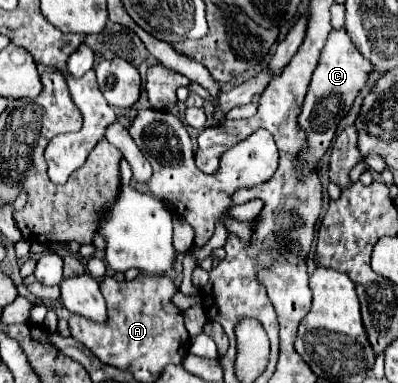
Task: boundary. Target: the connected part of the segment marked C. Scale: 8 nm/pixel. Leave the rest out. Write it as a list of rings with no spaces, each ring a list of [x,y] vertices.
[[[344,29],[332,31],[322,53],[320,53],[320,61],[312,73],[302,111],[298,115],[300,129],[308,131],[306,133],[308,135],[306,137],[308,147],[296,159],[298,163],[302,163],[302,173],[310,175],[314,171],[314,167],[318,165],[318,161],[322,159],[326,149],[330,147],[330,141],[336,133],[340,119],[348,113],[348,107],[352,105],[358,91],[364,87],[370,71],[372,71],[370,63],[366,63],[366,59],[362,59],[362,55],[358,55],[356,47],[350,43],[350,37],[346,35],[346,31]]]

